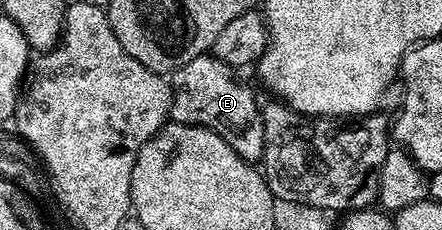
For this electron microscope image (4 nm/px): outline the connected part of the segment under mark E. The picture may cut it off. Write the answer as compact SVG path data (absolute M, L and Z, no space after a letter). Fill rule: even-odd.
M206 53L187 61L178 71L172 72L171 90L173 100L169 106L169 119L183 125L195 125L219 133L239 157L256 164L265 153L263 117L259 99L240 79L231 65L219 61L212 53Z

